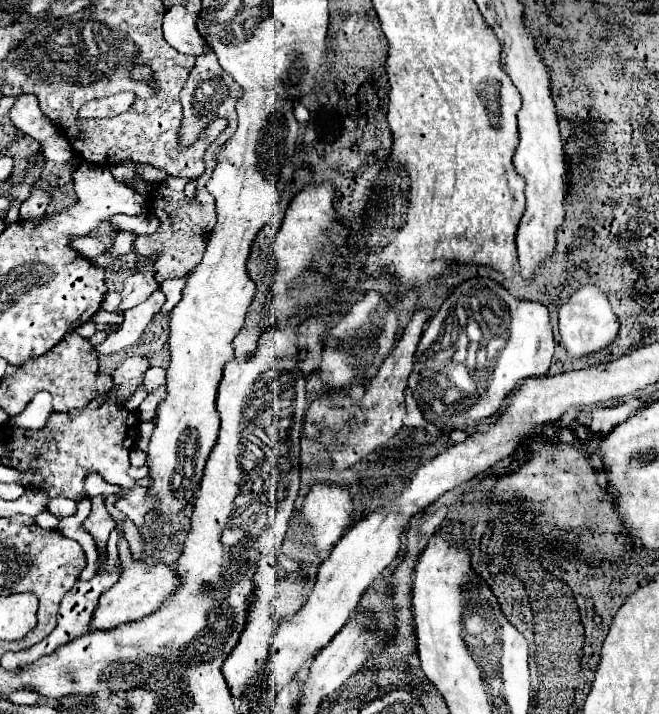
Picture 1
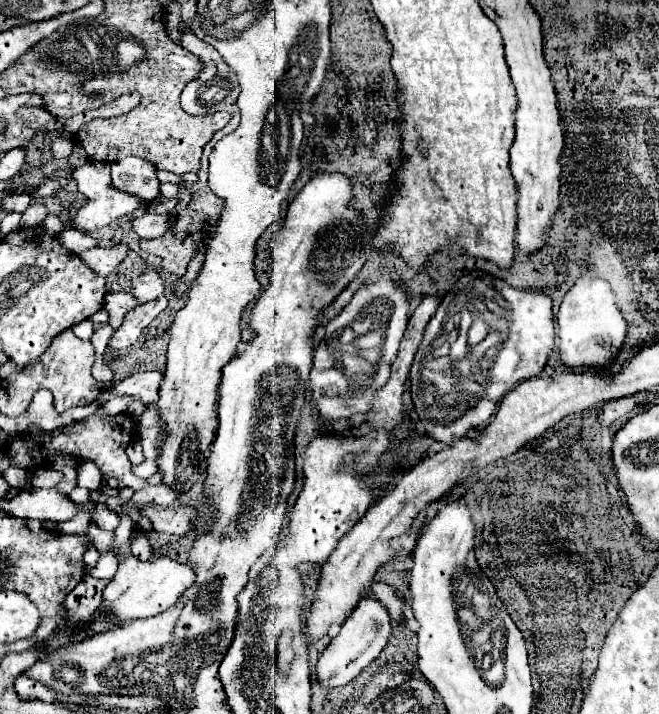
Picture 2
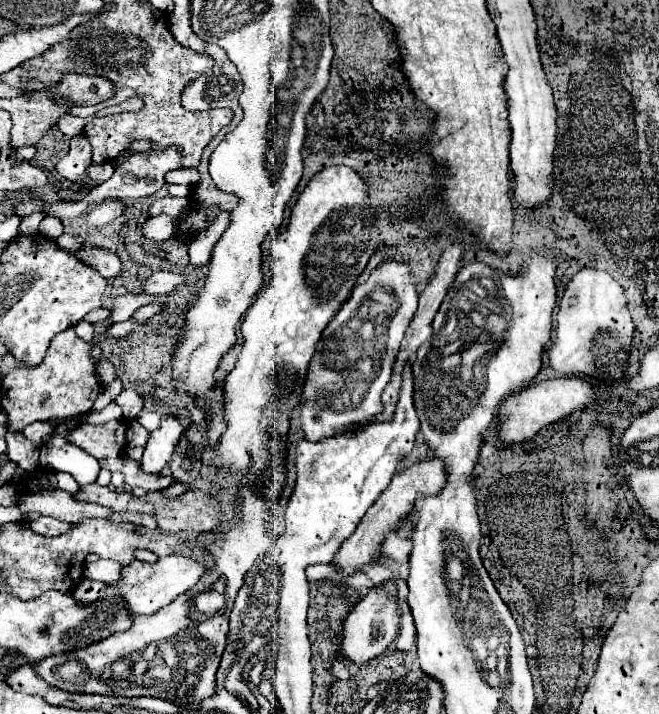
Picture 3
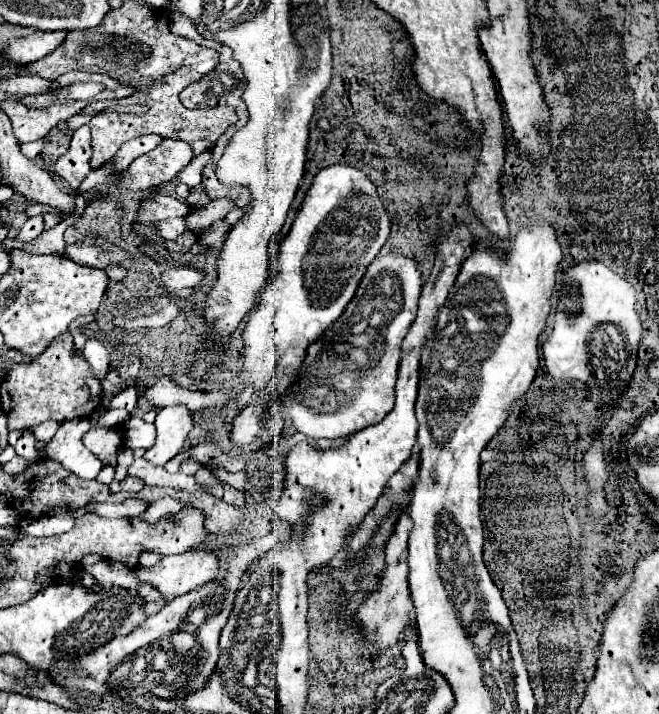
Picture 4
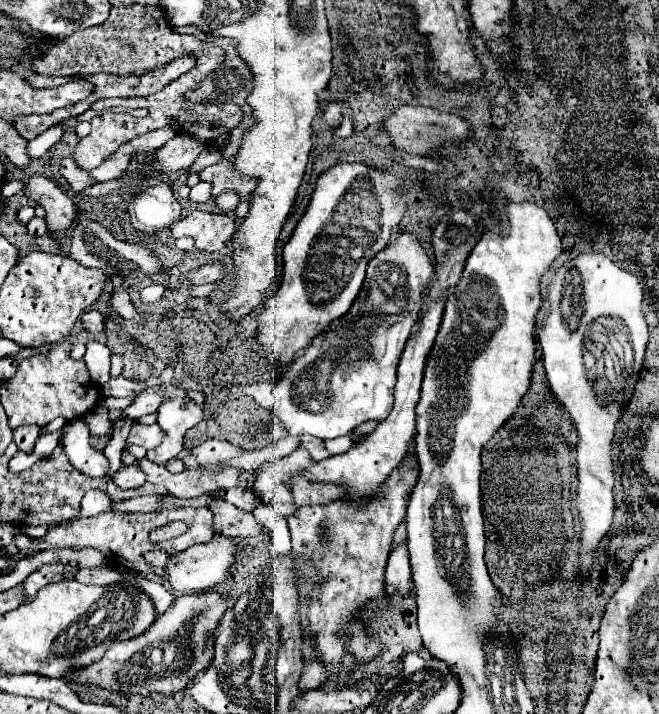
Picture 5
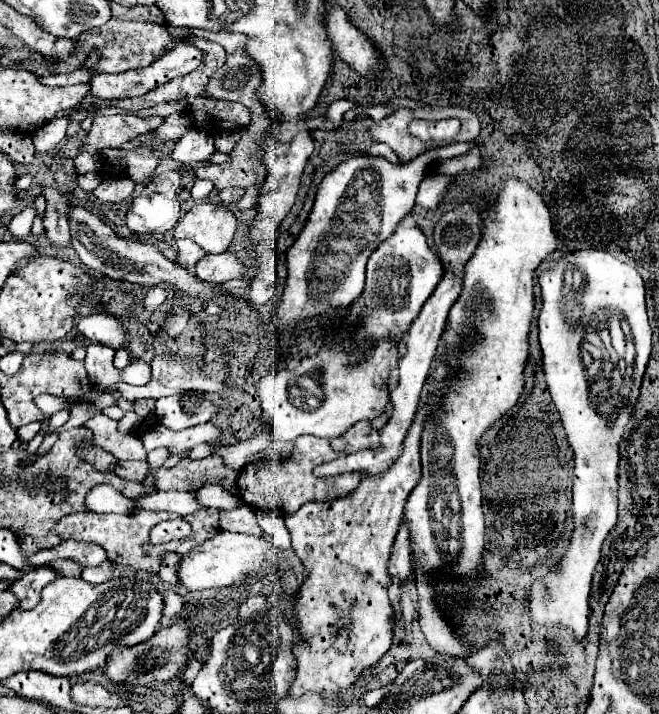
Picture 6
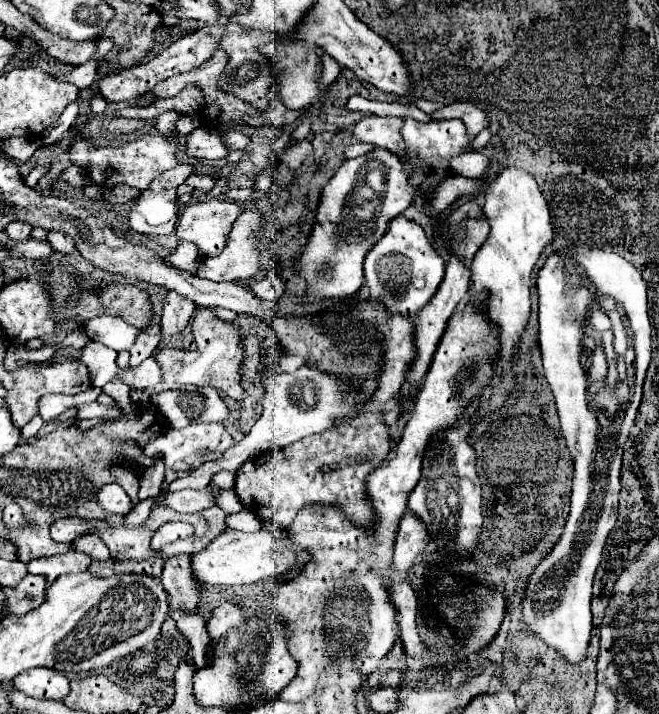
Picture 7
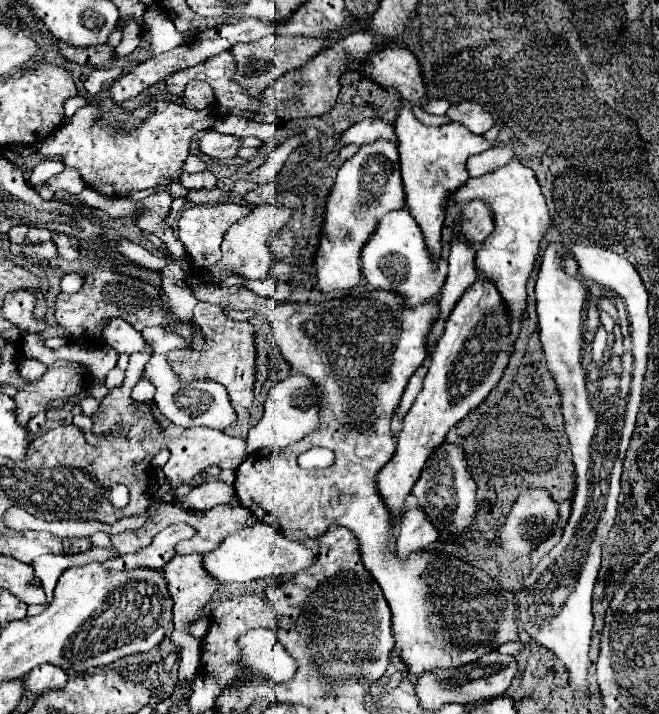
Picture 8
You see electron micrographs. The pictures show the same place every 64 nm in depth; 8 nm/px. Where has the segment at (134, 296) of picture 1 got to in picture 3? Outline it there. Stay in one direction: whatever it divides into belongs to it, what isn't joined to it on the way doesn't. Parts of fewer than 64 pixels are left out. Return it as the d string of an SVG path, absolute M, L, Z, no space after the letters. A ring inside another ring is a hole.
M154 272L146 284L144 290L146 294L170 294L172 290L176 290L180 284L188 282L188 278L182 272Z

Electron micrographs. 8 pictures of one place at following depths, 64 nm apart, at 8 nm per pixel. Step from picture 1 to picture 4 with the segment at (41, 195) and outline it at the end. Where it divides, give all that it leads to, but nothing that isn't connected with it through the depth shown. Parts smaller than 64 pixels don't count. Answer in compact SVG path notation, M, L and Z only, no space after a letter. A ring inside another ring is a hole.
M32 216L26 220L26 224L20 228L20 234L18 234L18 240L20 242L30 242L34 240L36 236L40 236L44 230L44 220L42 216Z

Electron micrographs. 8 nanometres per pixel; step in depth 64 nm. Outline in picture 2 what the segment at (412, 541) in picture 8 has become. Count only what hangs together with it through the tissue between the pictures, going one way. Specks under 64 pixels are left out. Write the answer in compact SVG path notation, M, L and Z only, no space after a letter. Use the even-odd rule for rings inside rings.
M362 598L354 612L348 616L348 620L342 624L336 638L332 638L330 646L324 650L316 664L316 672L322 684L328 688L344 686L352 678L356 678L372 660L378 658L382 648L386 646L388 638L392 634L392 620L388 614L388 608L376 600L376 598Z

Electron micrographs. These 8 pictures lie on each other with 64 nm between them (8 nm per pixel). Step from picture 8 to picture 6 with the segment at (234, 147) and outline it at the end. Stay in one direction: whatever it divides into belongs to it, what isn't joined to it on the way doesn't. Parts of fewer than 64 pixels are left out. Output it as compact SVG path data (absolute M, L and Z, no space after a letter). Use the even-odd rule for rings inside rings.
M190 130L186 132L174 146L172 158L176 162L204 162L208 158L212 158L216 154L216 146L214 146L214 134L212 132L204 132L204 130Z

